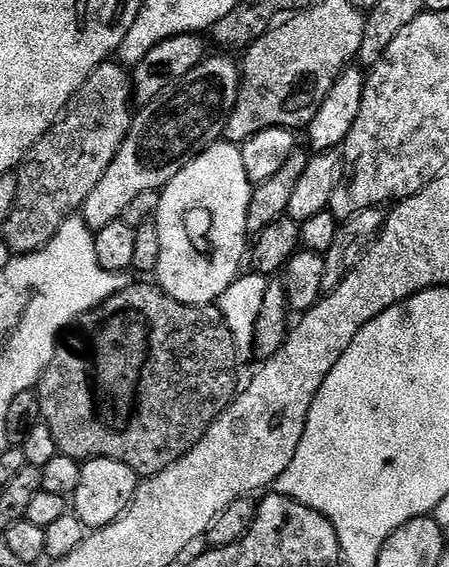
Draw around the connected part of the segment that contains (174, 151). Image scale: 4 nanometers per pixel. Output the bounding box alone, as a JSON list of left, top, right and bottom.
[80,56,242,231]

